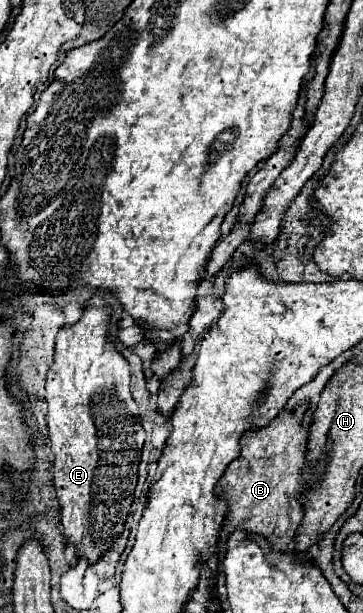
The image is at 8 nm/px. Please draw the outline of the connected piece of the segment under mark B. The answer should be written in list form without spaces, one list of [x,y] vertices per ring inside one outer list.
[[[282,411],[276,419],[268,423],[264,429],[254,429],[242,435],[240,447],[242,453],[236,461],[232,461],[216,485],[216,495],[228,503],[226,515],[230,521],[226,523],[228,535],[236,529],[244,529],[252,535],[262,535],[272,551],[288,551],[292,537],[296,535],[296,525],[300,525],[300,509],[296,509],[296,489],[300,489],[300,473],[304,471],[304,457],[306,457],[306,437],[308,437],[308,419],[300,419],[292,411]]]

